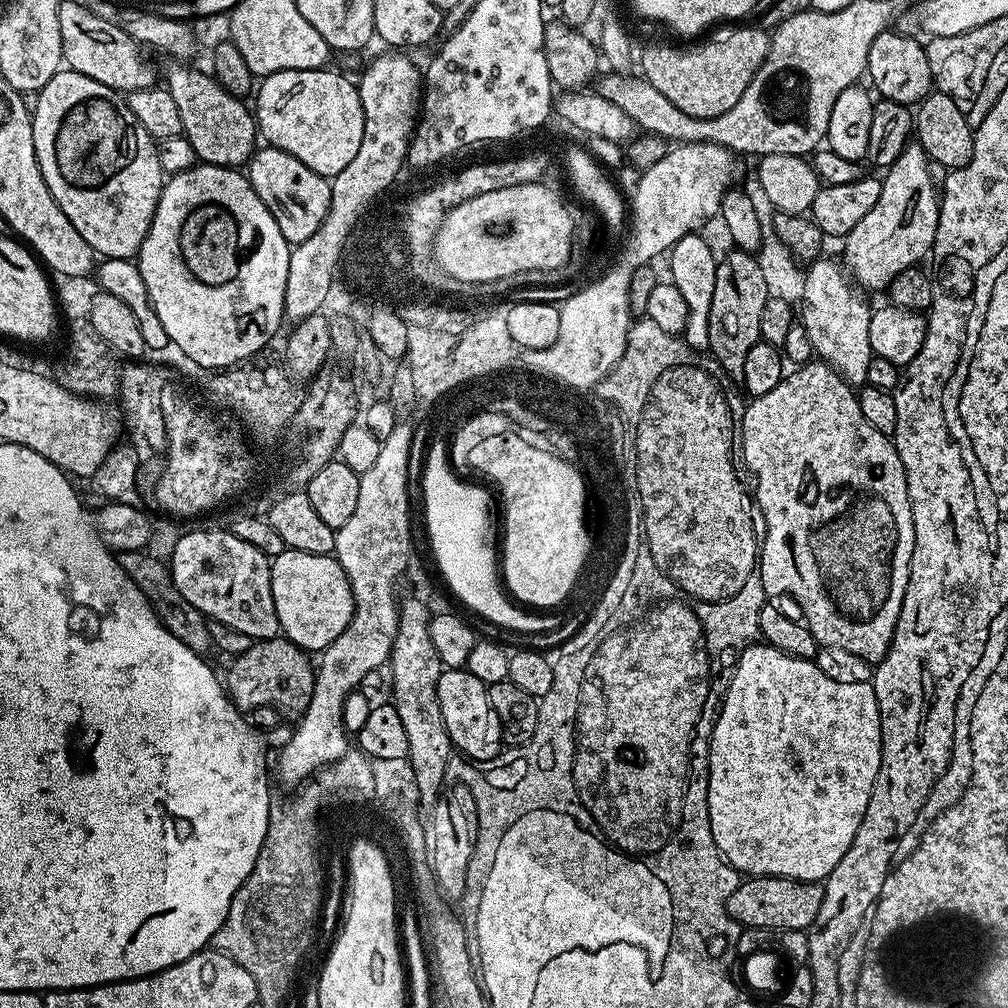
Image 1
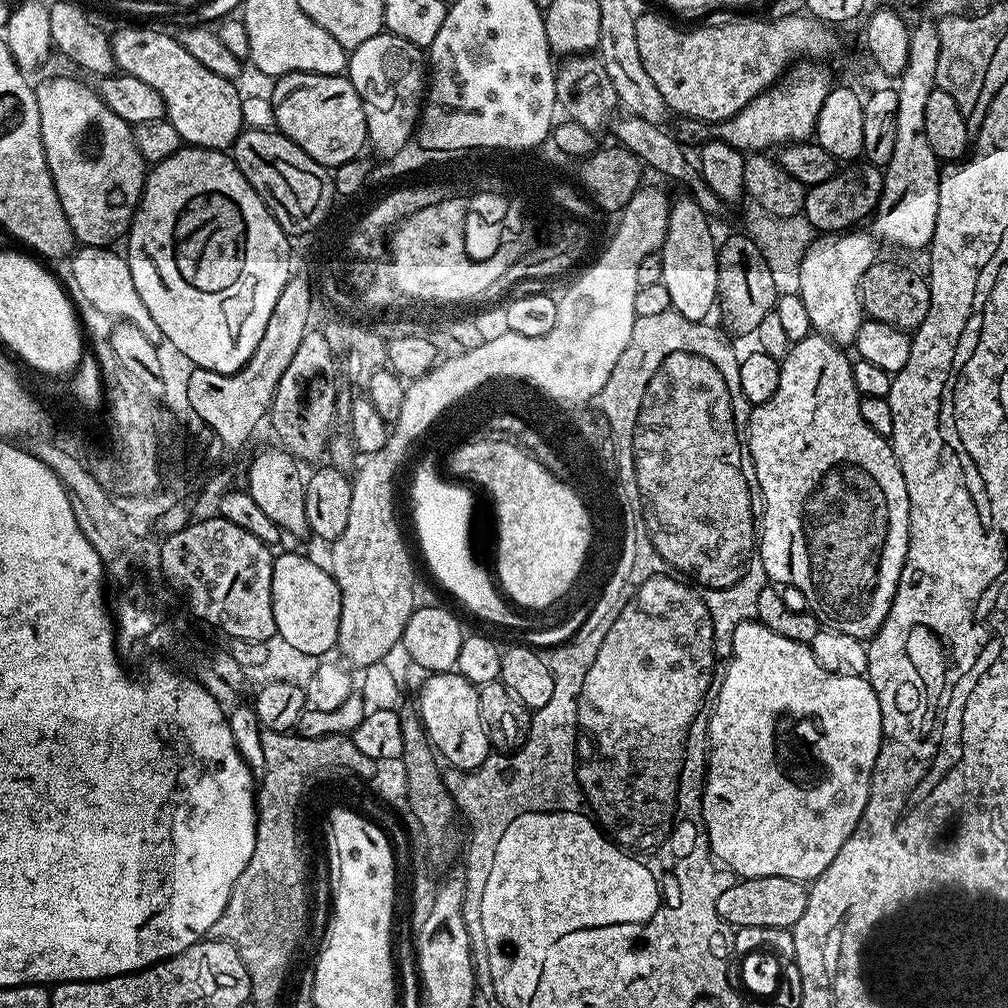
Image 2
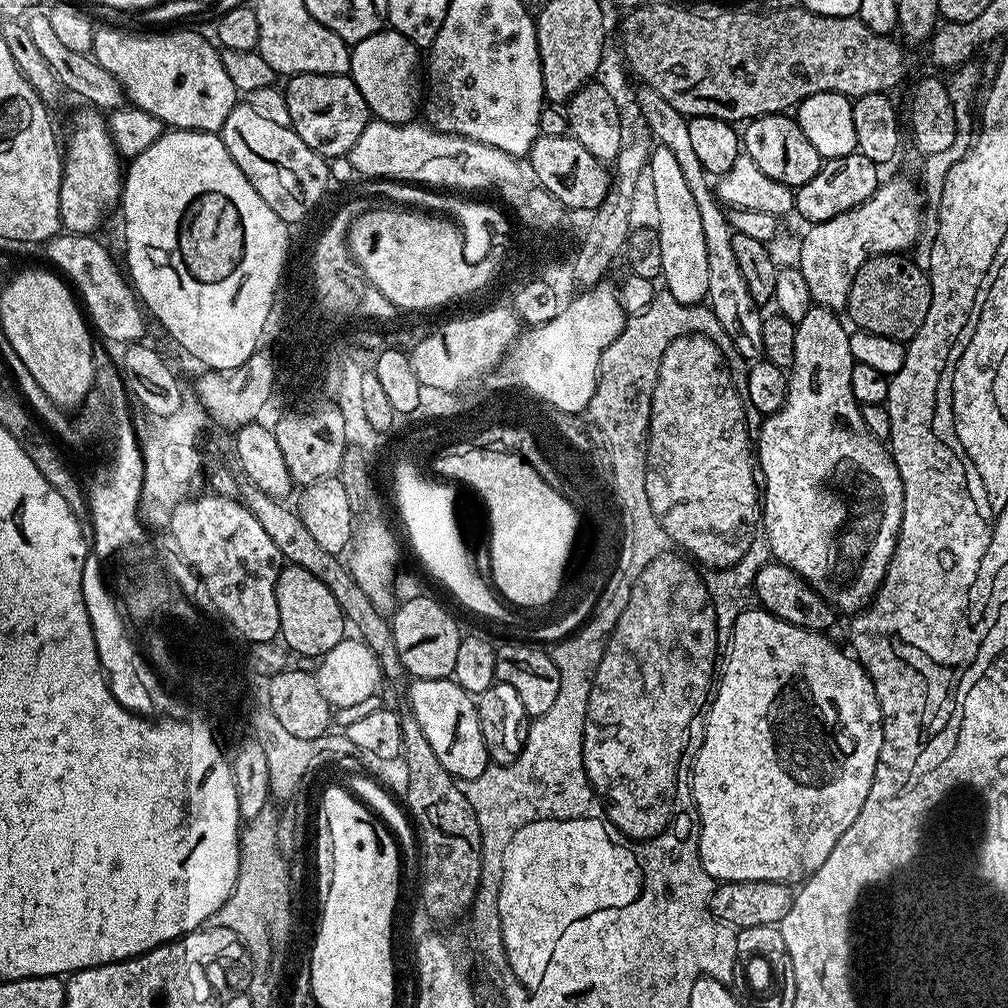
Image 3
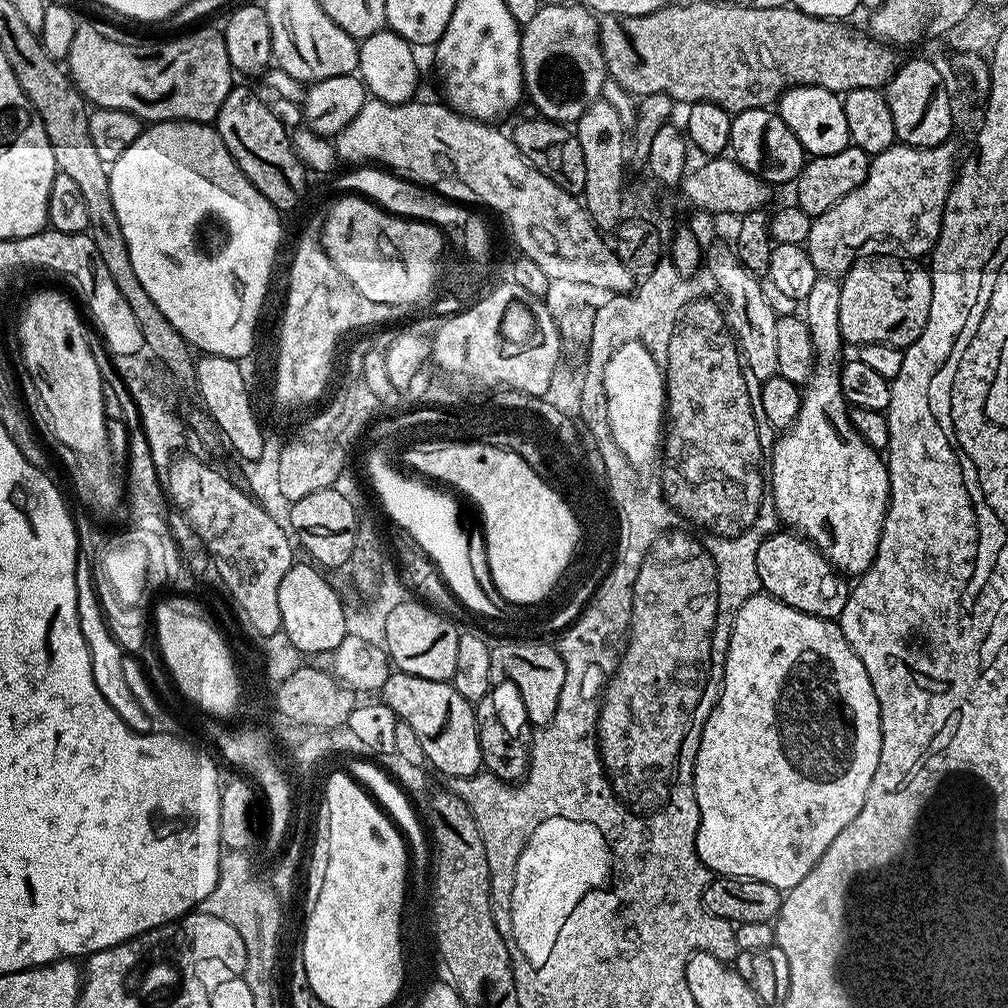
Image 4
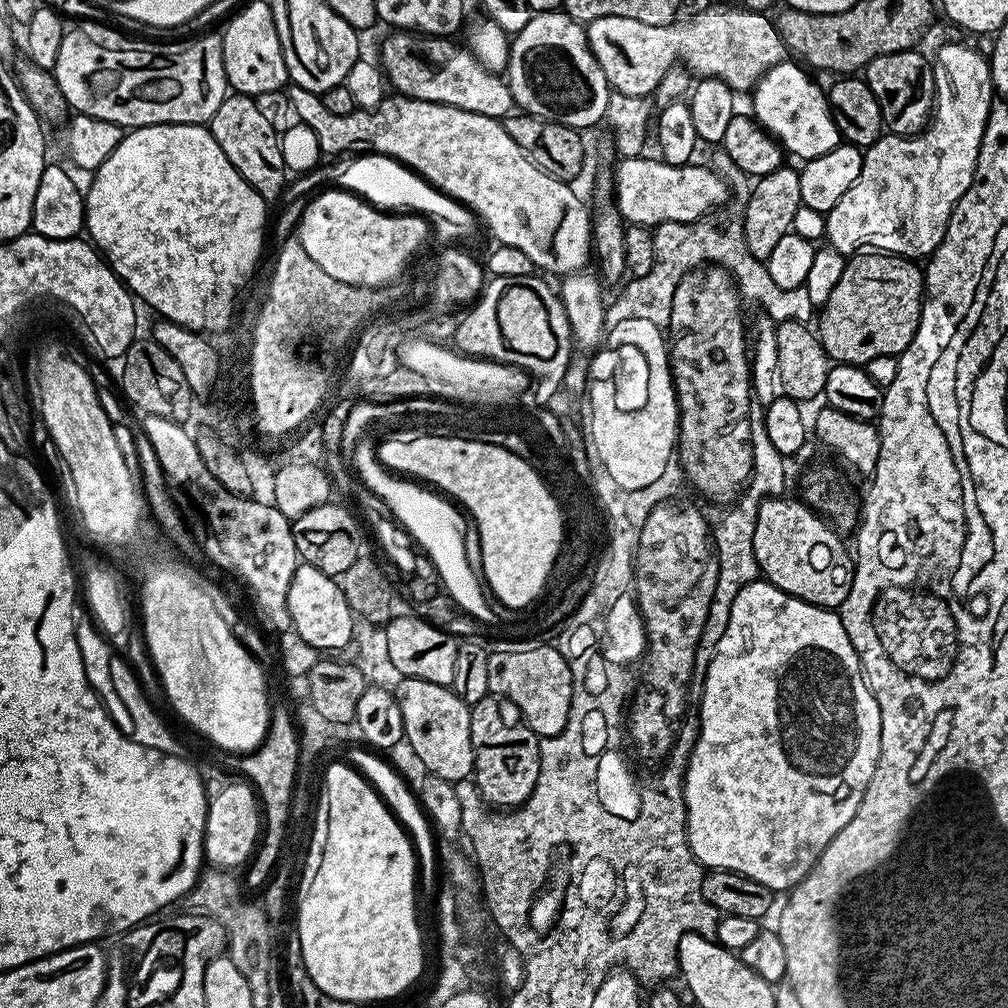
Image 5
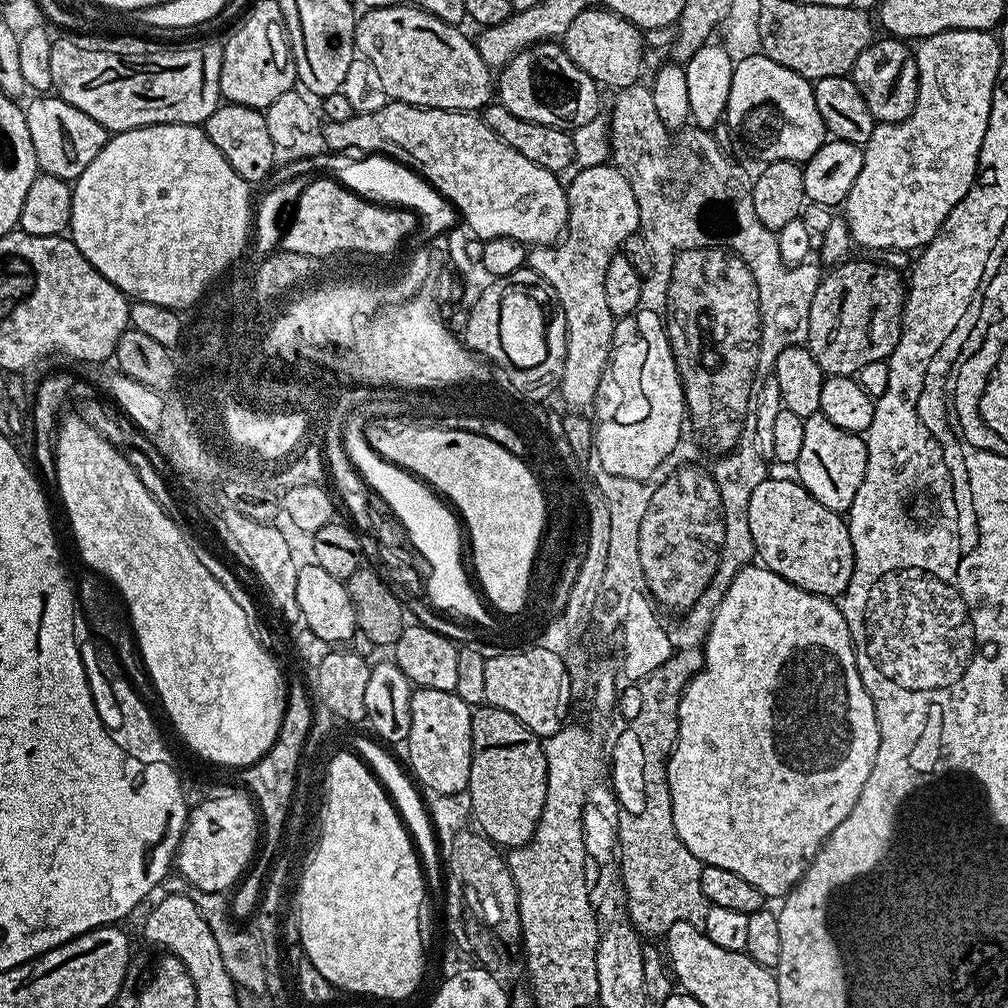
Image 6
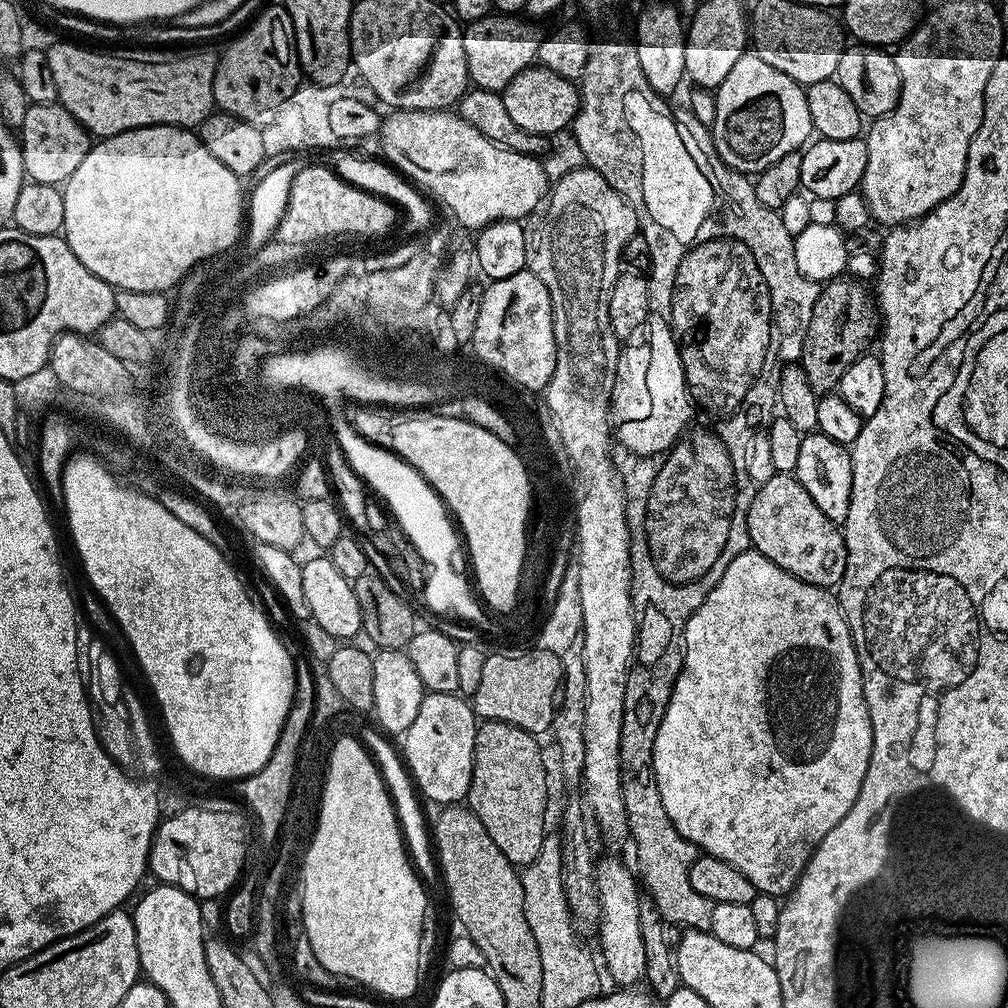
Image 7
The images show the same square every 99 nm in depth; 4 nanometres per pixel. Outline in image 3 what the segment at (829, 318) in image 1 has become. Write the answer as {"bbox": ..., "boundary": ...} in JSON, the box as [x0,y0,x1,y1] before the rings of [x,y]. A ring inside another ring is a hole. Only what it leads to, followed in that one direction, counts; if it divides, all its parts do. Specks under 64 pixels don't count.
{"bbox":[798,180,920,310],"boundary":[[[888,180],[881,183],[880,189],[866,202],[846,210],[846,214],[838,214],[821,224],[811,225],[801,239],[801,252],[798,267],[809,286],[813,305],[833,310],[844,310],[850,294],[851,283],[858,273],[858,268],[872,256],[884,253],[895,253],[897,250],[908,250],[920,236],[920,208],[916,205],[918,192],[912,189],[908,180]]]}

